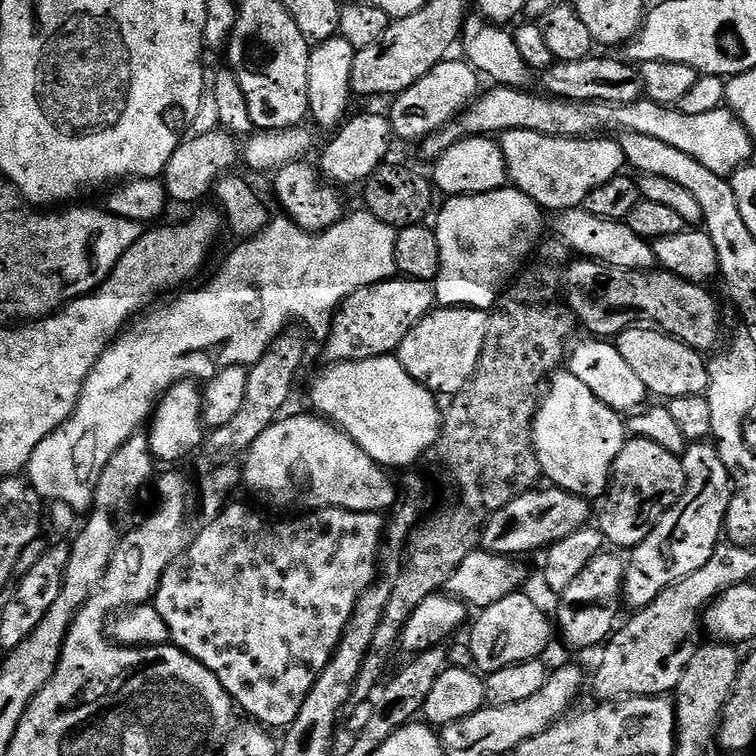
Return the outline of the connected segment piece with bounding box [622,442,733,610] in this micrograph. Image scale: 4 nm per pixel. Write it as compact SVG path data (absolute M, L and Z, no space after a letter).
M692 442L685 447L682 457L684 461L684 492L678 498L678 502L668 511L646 534L646 538L637 548L631 549L625 565L623 581L623 599L639 610L649 605L662 592L666 586L673 585L674 582L681 581L694 571L700 570L710 562L710 554L720 547L722 543L722 533L724 532L724 519L728 513L728 507L732 501L732 480L728 476L726 466L722 466L722 458L718 458L718 450L711 442Z

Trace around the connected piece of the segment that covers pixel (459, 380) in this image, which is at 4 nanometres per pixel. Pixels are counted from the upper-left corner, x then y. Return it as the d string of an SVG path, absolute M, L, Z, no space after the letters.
M437 307L402 338L398 349L401 366L429 392L445 398L457 396L472 381L482 358L488 318L489 313L479 308Z

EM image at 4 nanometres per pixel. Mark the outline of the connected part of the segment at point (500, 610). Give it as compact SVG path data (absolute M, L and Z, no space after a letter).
M523 591L511 592L509 596L502 598L502 602L494 602L494 606L483 609L477 615L480 617L477 618L476 625L472 628L472 660L477 664L475 667L481 673L497 672L506 666L514 666L527 660L535 660L543 657L545 655L543 652L547 650L552 636L554 640L553 621L549 617L547 620L544 617L543 610L530 597L524 595L525 593Z

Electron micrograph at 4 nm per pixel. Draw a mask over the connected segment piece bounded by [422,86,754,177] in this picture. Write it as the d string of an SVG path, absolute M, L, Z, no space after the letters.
M496 86L491 90L493 92L485 91L477 95L447 128L422 141L424 156L428 162L435 162L449 146L463 140L465 136L491 137L510 130L534 130L538 134L546 134L559 140L596 138L610 133L646 134L649 138L658 138L658 142L666 142L677 150L683 150L690 154L690 158L702 162L706 170L714 170L714 174L726 177L731 177L732 173L745 167L753 159L753 136L748 133L735 112L724 106L715 108L710 114L682 114L675 107L655 104L647 98L626 105L583 104L573 100L557 100L547 94L535 96L524 88Z

